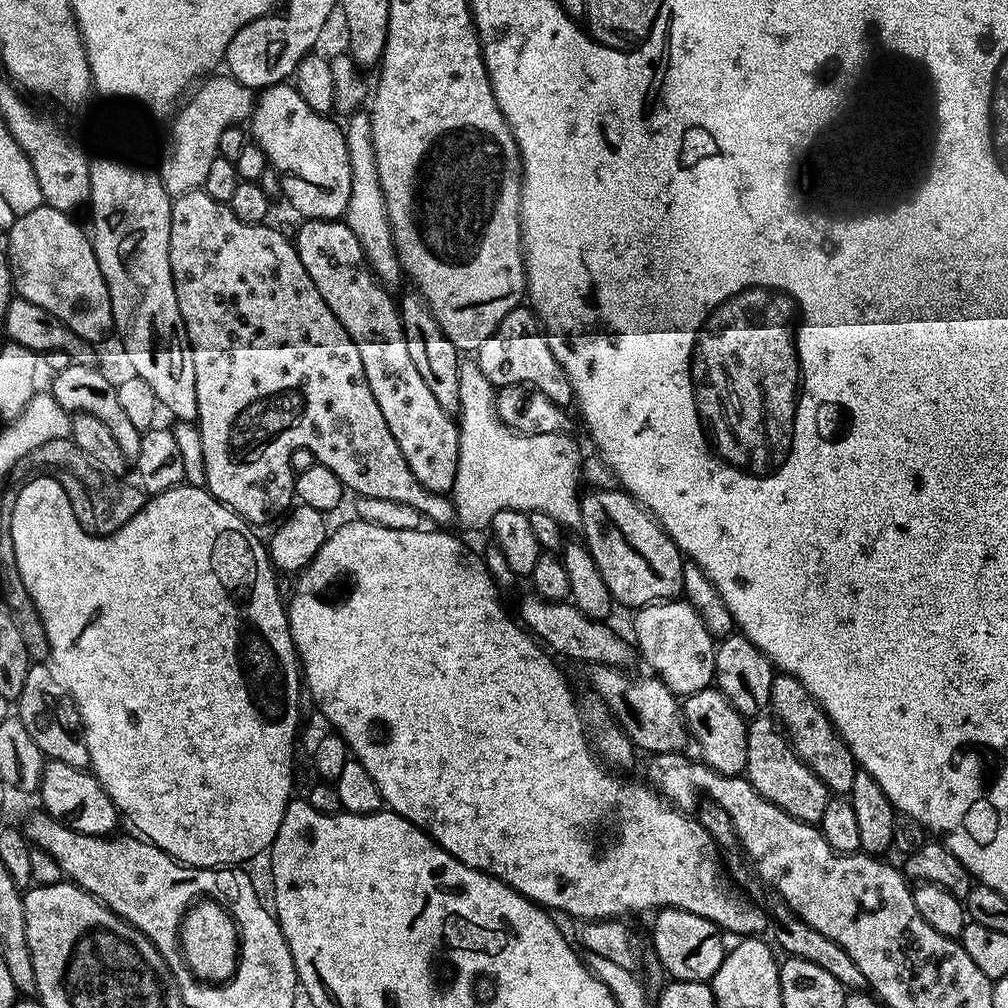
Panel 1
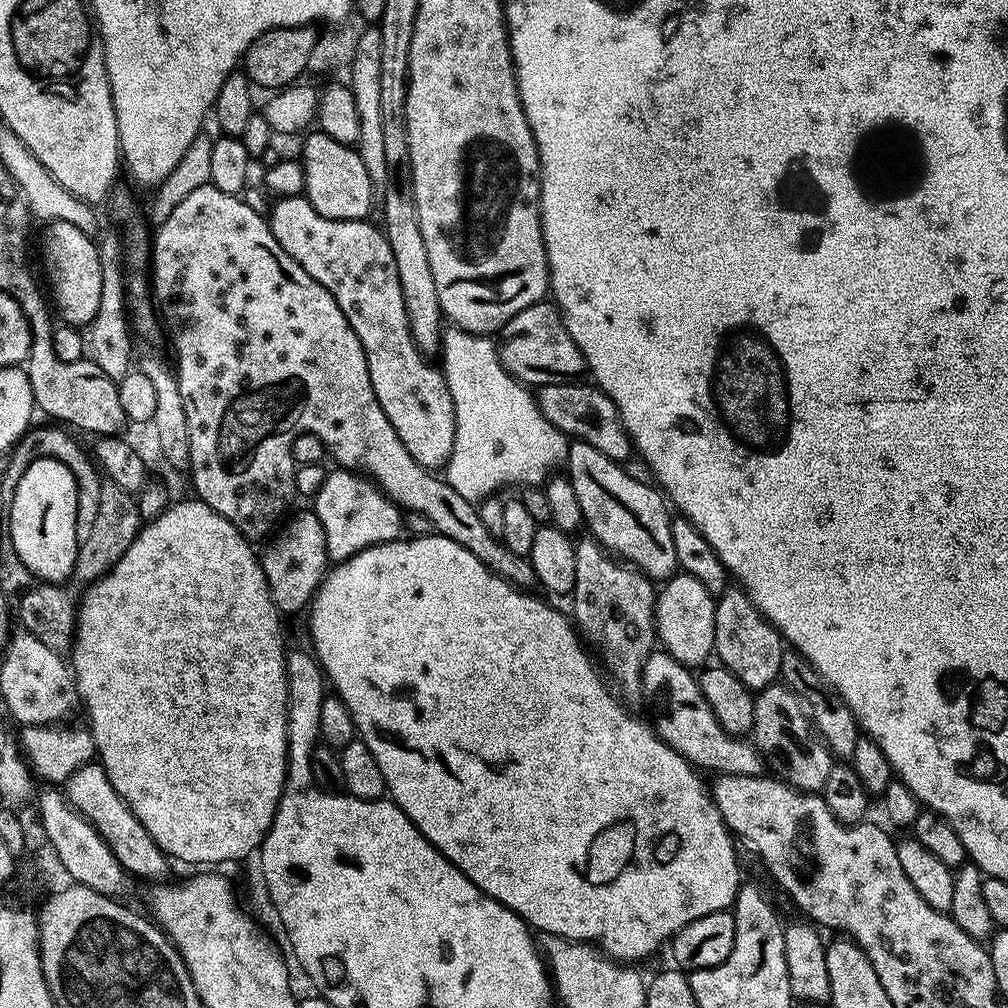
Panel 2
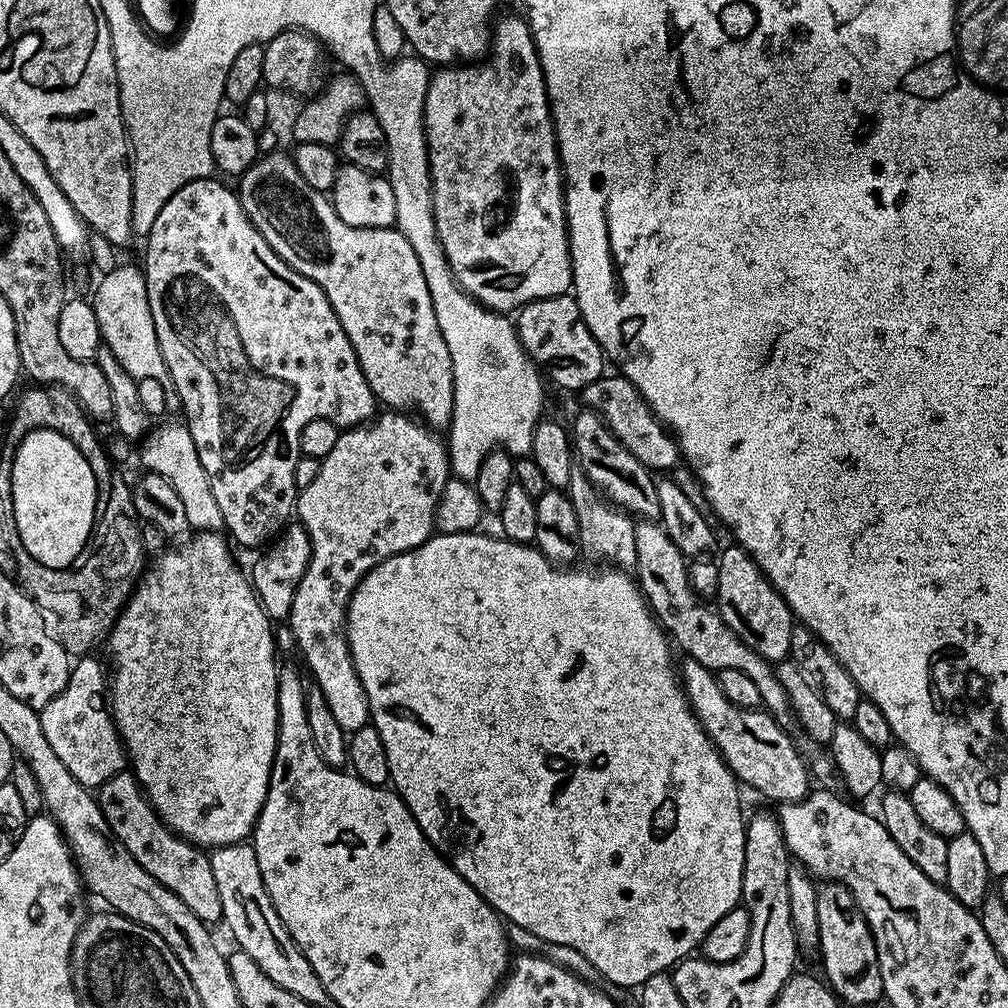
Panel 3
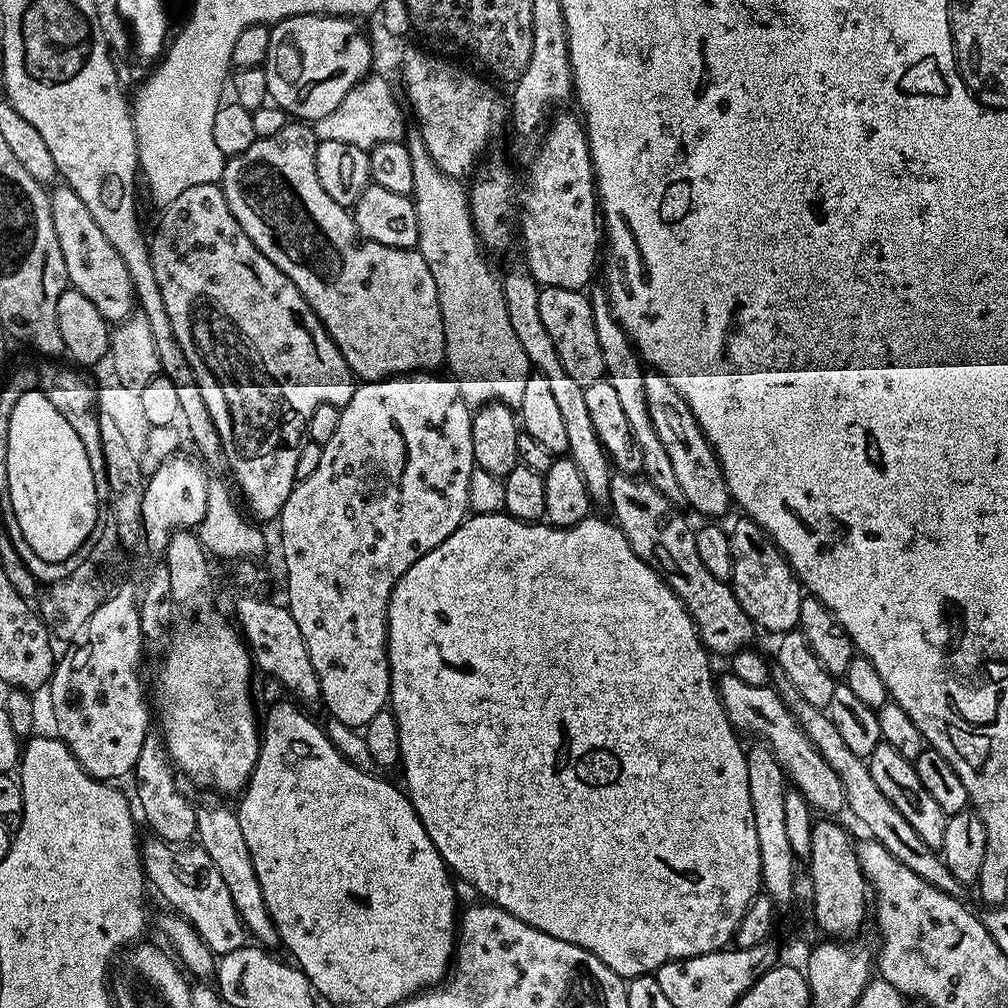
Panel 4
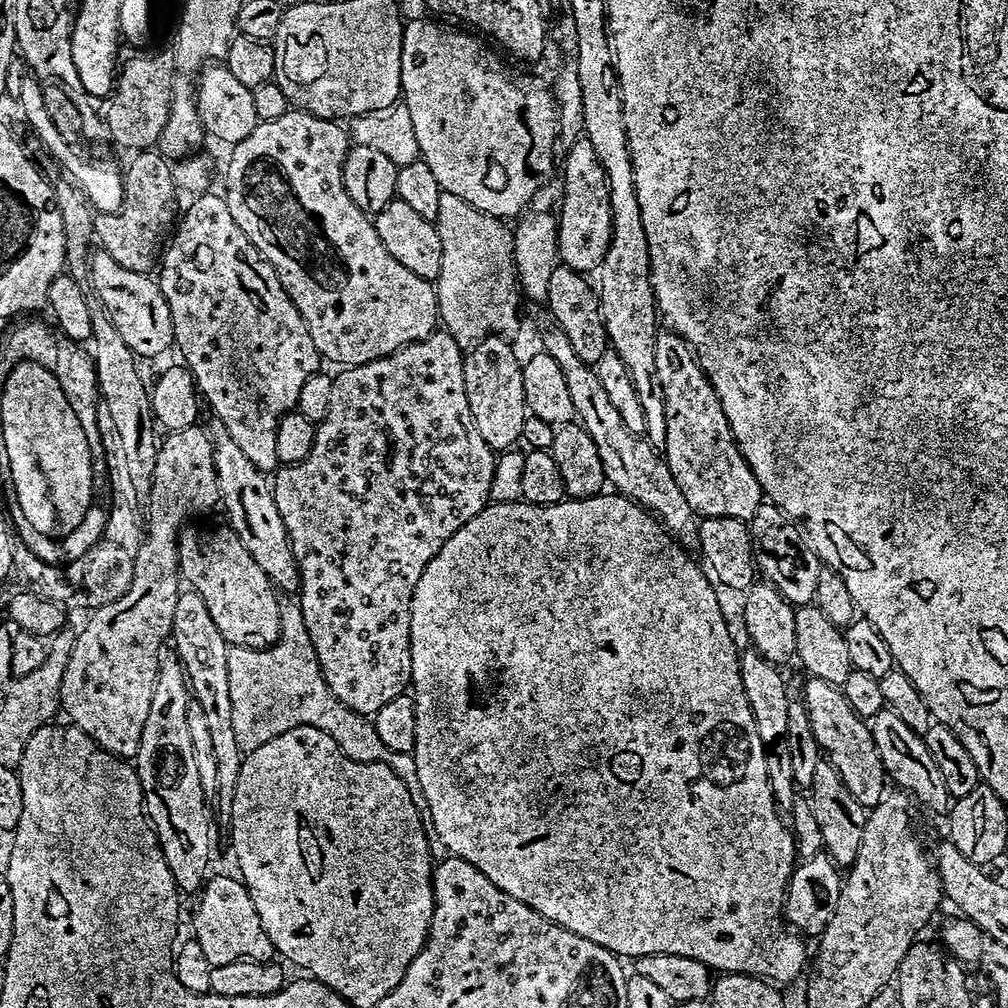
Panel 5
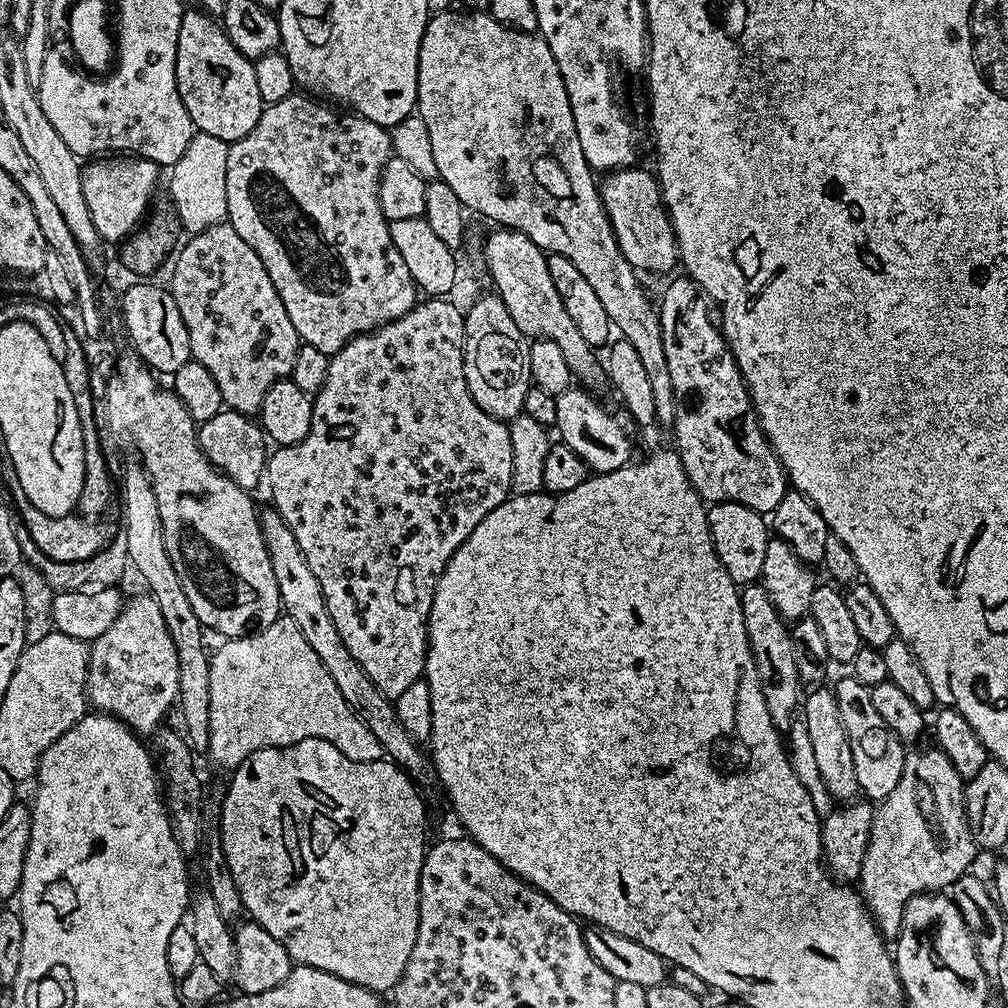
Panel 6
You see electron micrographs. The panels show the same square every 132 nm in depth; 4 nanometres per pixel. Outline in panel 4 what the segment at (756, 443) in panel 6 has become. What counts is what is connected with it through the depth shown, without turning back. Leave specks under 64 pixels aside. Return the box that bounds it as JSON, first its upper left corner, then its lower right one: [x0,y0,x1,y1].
[645,370,733,518]

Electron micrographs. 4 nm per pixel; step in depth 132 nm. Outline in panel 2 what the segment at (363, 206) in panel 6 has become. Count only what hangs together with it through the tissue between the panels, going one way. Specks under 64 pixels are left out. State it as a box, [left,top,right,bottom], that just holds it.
[267,194,454,470]

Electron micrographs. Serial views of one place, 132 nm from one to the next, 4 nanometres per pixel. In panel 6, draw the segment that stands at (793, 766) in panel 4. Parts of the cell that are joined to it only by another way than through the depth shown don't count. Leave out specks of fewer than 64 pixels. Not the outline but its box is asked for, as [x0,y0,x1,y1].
[834,674,906,802]

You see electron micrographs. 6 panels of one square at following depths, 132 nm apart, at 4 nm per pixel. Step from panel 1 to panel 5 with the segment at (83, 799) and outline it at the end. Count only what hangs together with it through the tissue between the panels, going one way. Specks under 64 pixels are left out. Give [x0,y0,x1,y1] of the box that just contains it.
[191,876,274,968]

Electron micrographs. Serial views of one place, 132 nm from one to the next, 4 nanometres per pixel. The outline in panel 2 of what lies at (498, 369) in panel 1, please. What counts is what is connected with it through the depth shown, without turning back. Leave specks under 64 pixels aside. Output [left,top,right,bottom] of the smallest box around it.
[498,302,586,386]

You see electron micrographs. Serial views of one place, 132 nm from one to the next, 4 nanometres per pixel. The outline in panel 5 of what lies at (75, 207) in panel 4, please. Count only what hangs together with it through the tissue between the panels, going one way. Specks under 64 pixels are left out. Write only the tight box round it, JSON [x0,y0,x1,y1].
[88,250,173,357]

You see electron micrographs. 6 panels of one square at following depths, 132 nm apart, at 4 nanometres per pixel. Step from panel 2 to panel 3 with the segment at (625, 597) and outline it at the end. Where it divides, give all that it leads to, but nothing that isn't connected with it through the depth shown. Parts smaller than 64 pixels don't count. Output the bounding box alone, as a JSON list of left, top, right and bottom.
[566,471,637,570]

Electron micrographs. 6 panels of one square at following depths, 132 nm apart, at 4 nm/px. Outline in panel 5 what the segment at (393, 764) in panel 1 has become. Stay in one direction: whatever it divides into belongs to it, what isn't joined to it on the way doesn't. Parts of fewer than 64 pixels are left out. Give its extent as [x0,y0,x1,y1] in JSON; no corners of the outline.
[410,494,805,985]

